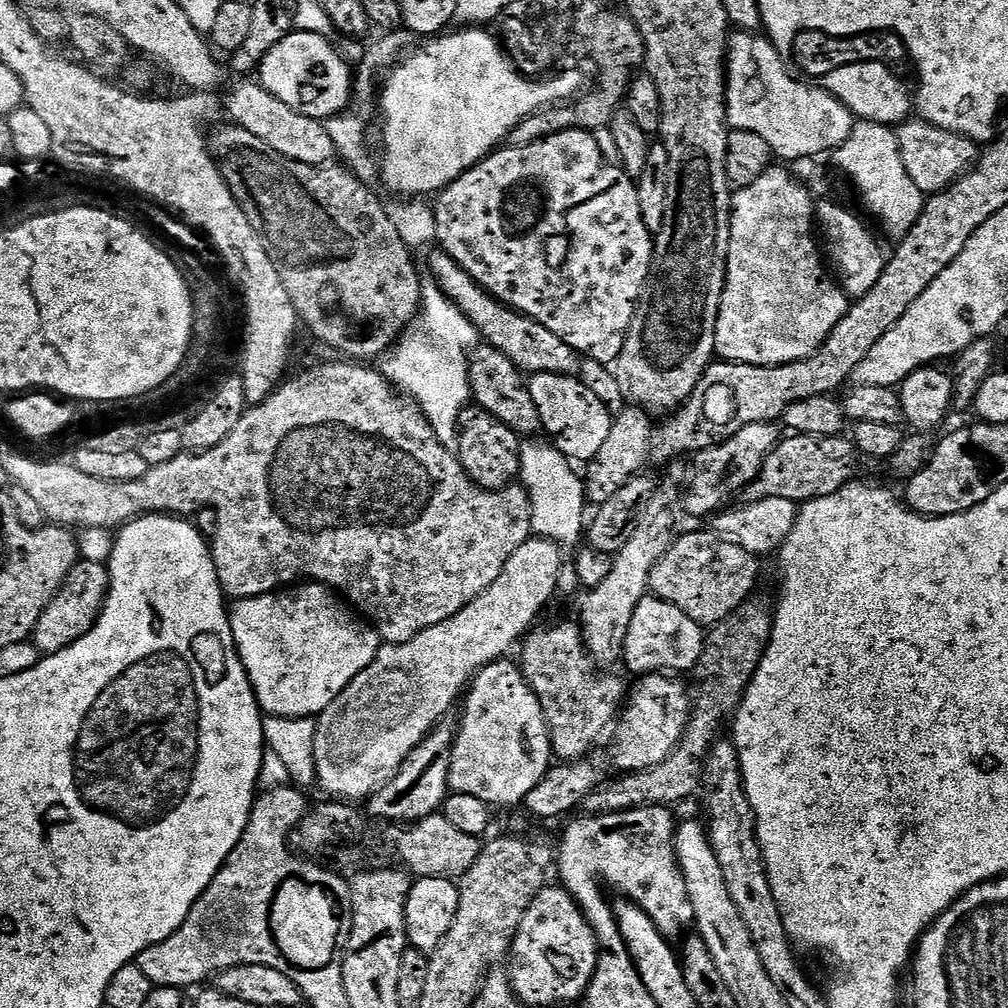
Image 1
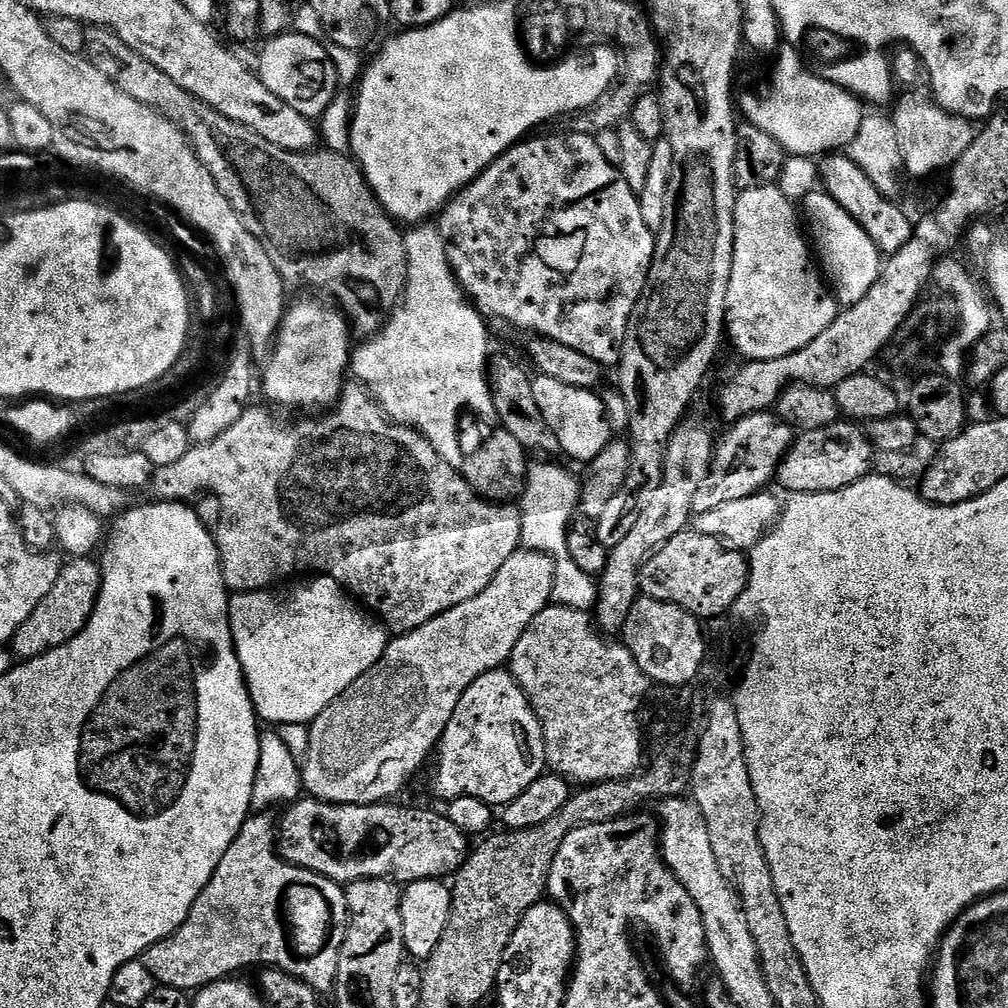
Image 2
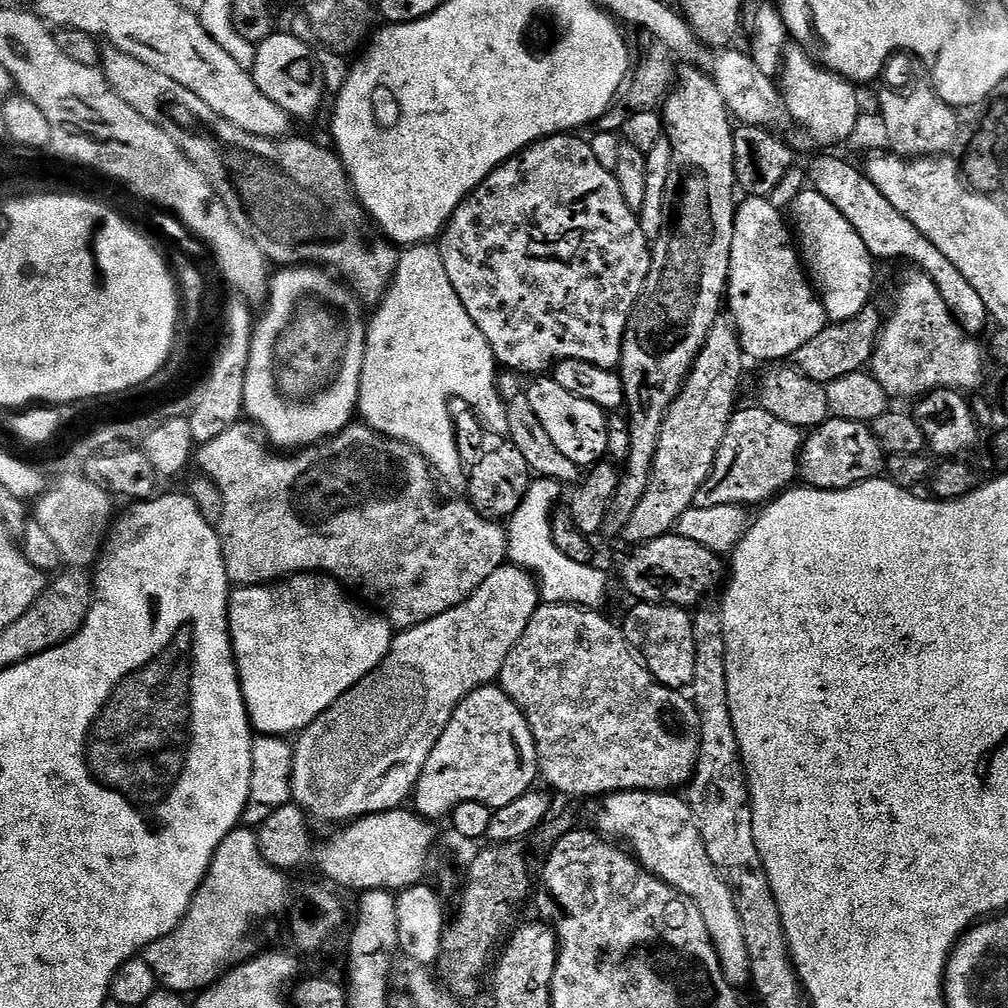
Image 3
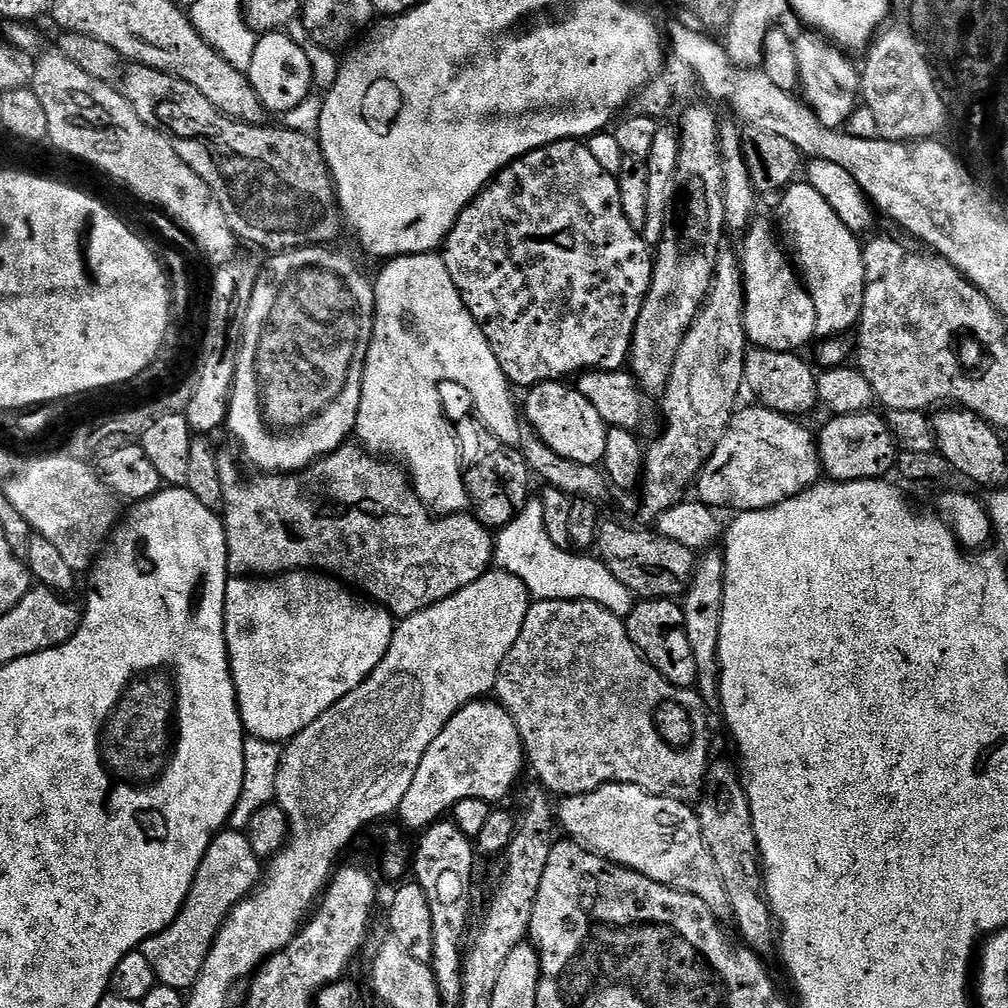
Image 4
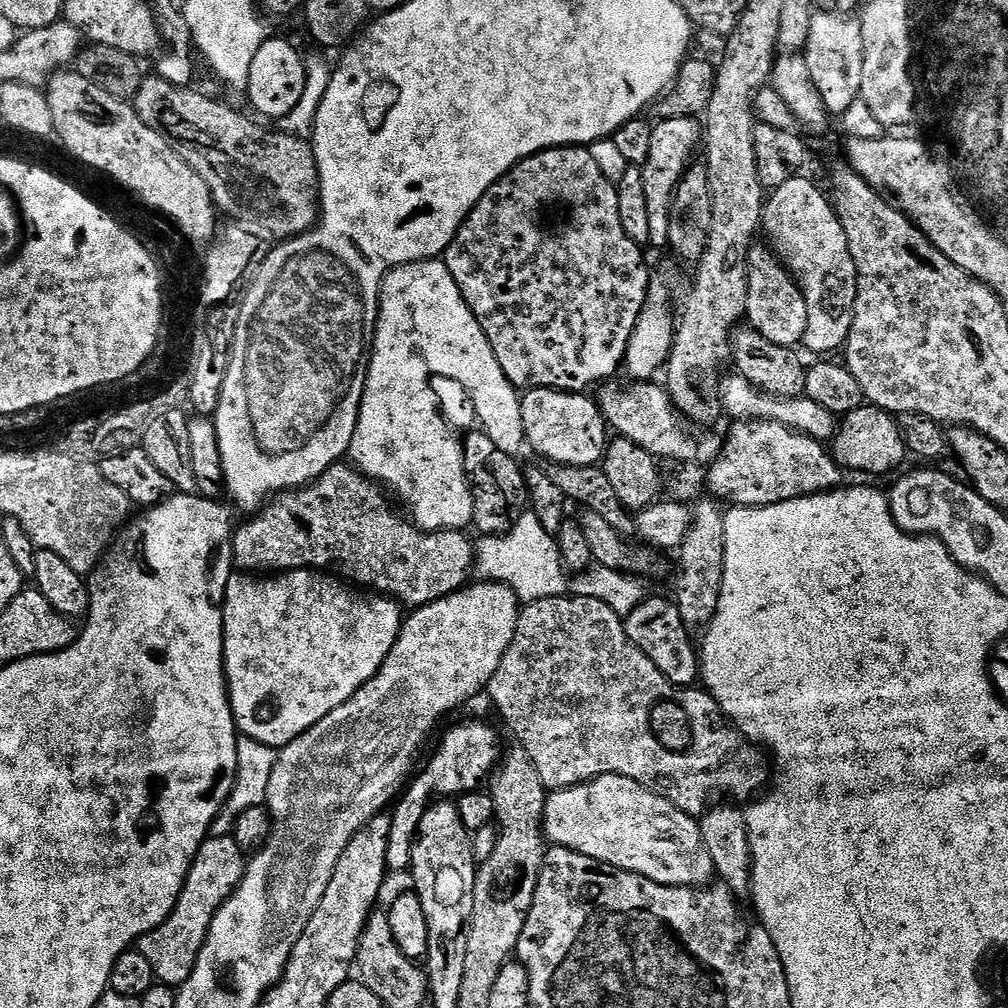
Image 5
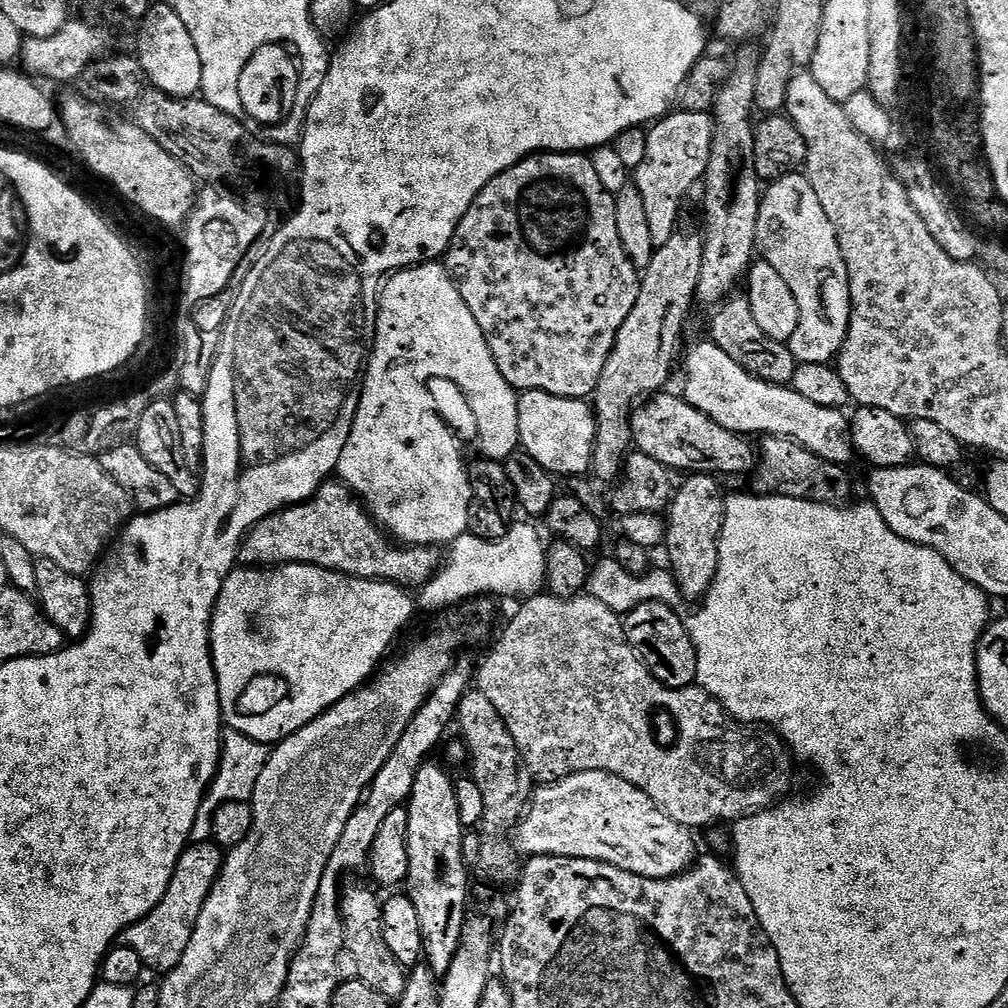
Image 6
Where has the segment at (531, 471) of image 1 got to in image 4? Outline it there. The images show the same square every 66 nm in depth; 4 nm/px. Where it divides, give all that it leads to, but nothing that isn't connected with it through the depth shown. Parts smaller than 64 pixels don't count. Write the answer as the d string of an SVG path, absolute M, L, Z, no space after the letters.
M538 498L529 499L522 511L495 533L494 564L497 569L517 576L533 601L589 600L598 602L598 606L621 618L626 618L632 612L632 592L622 586L614 574L610 574L599 558L592 557L591 560L588 554L577 554L550 542L544 527L544 508Z

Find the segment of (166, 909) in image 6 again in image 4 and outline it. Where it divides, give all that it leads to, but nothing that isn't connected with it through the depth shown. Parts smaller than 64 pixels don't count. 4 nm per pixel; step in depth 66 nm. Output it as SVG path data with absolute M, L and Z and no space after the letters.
M231 830L217 832L216 837L208 842L206 854L200 858L182 910L158 934L147 937L142 945L146 962L154 966L154 974L161 985L179 990L191 989L224 919L230 915L232 907L256 891L261 880L262 860L254 854L247 835Z

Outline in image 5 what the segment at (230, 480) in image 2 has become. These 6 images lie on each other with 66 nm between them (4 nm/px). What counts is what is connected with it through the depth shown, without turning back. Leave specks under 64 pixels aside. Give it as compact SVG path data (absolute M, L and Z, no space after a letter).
M351 463L332 464L303 488L284 490L271 497L267 506L261 507L255 515L245 519L248 521L241 528L239 525L233 531L232 559L235 567L248 574L279 574L297 568L319 570L335 574L361 589L387 594L404 606L429 604L465 587L468 572L470 576L474 568L473 541L468 541L460 530L424 532L407 515L399 516L397 505L391 502L389 493L381 485L368 479Z

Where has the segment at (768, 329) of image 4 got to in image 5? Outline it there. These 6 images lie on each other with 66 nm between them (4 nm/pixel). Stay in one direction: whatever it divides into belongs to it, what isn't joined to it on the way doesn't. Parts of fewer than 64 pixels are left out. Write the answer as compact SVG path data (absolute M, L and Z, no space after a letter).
M753 246L748 252L748 295L747 323L770 342L783 348L795 349L806 334L806 298L787 268L776 258L775 252L764 246Z

